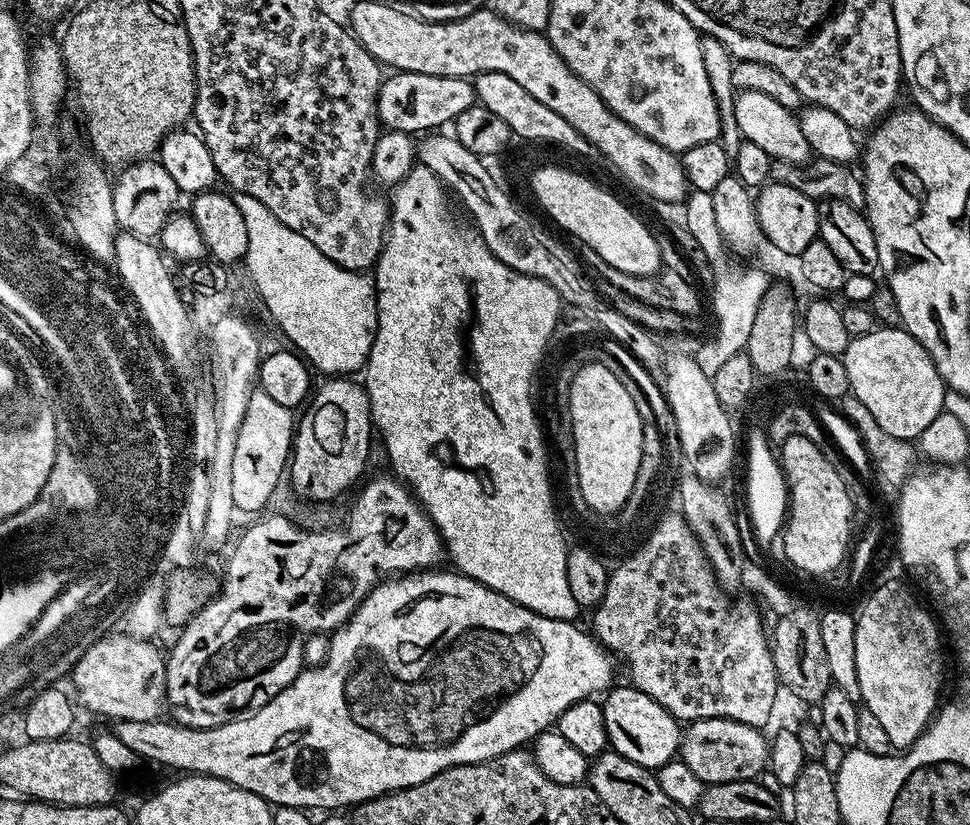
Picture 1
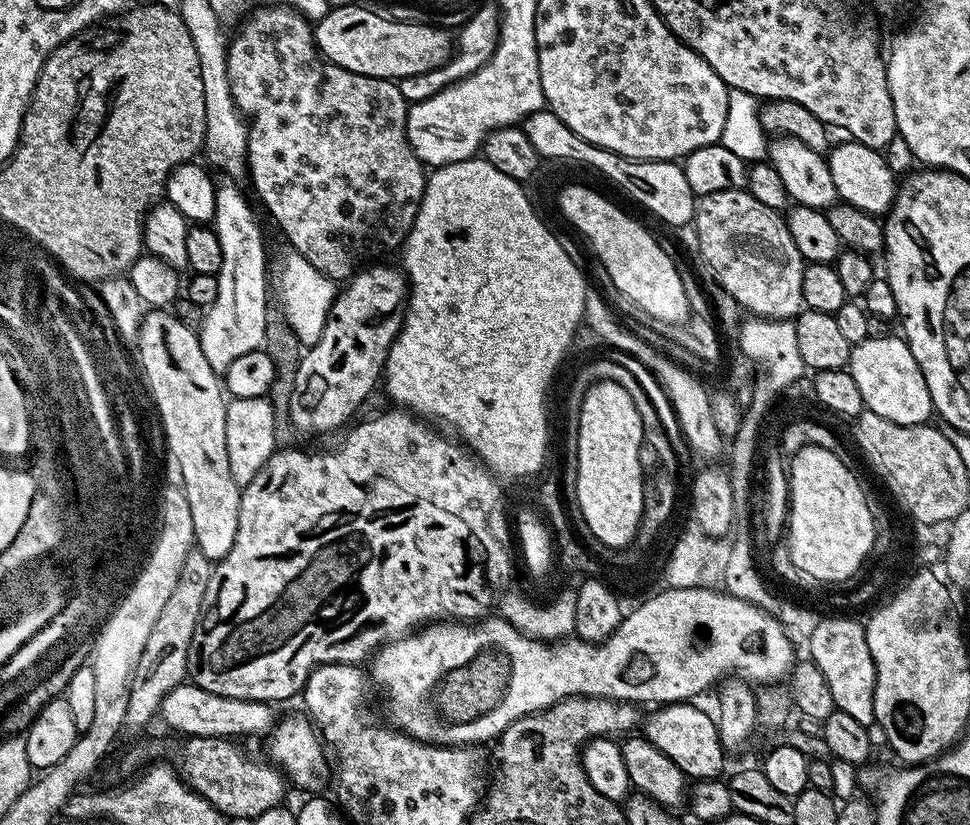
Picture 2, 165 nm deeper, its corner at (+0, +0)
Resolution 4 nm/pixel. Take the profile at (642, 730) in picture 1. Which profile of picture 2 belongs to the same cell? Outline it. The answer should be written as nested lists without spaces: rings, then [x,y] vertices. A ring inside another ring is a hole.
[[[677,702],[657,707],[649,720],[647,717],[642,732],[648,741],[658,746],[662,754],[669,756],[684,771],[685,777],[693,781],[714,780],[721,775],[726,759],[724,747],[720,745],[720,730],[713,717],[711,720],[694,705],[692,702]]]

